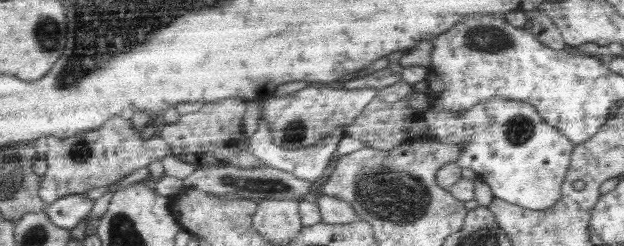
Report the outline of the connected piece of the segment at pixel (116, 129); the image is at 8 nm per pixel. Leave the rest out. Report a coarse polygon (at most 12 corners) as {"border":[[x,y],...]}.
{"border":[[128,115],[43,139],[47,205],[169,156]]}

